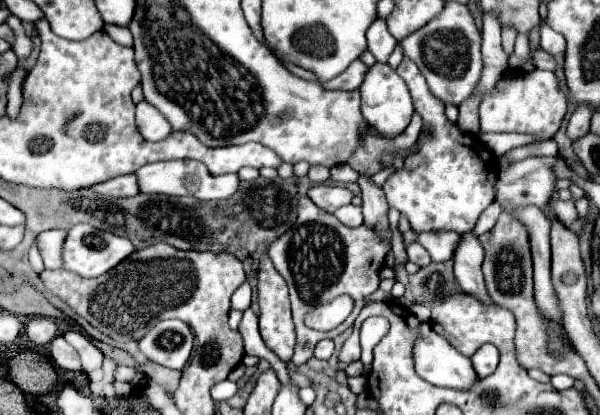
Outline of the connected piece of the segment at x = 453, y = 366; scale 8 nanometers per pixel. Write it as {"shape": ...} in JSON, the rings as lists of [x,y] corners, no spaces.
{"shape":[[[421,323],[417,329],[417,337],[413,341],[413,359],[415,359],[415,371],[421,379],[429,381],[437,387],[453,387],[453,389],[469,389],[477,381],[477,373],[473,371],[473,365],[469,357],[459,353],[445,337],[435,333],[429,323]]]}

